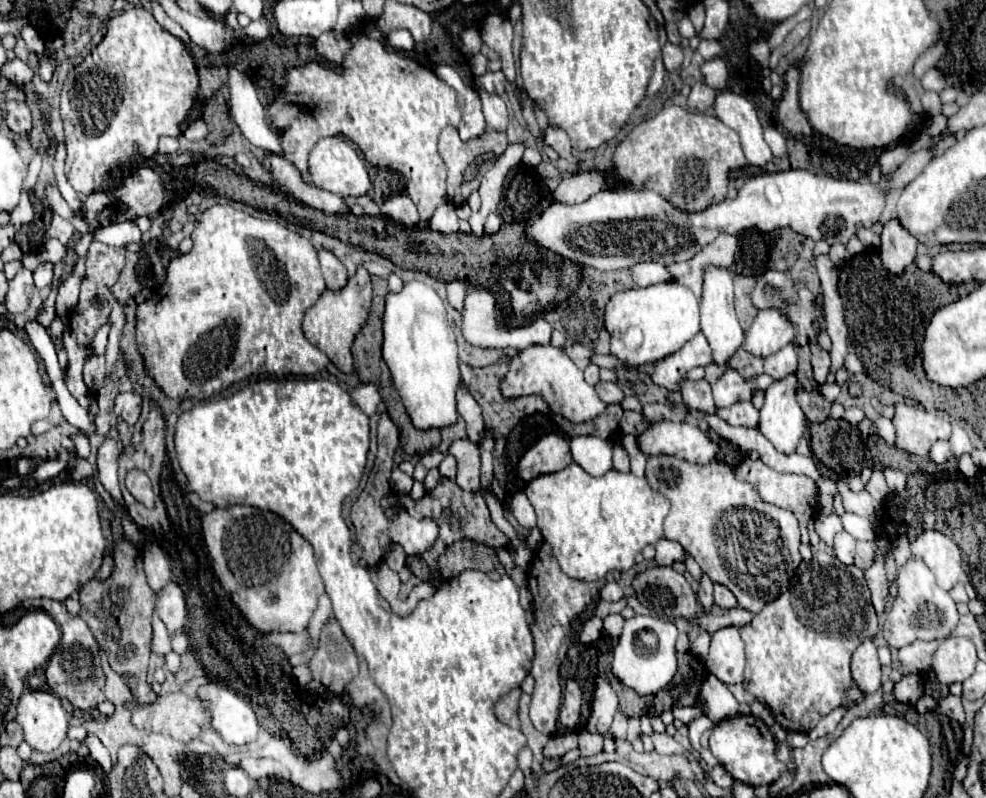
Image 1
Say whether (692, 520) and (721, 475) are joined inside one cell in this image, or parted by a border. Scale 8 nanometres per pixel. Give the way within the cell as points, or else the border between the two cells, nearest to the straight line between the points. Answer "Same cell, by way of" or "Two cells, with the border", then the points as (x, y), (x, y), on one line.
Same cell, by way of (707, 498)

